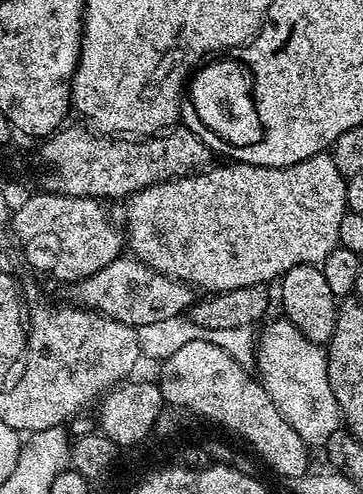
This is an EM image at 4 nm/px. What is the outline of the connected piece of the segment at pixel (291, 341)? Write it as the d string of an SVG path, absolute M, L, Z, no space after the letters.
M269 322L261 327L262 334L260 330L256 338L256 370L262 387L272 396L272 404L280 408L280 416L288 420L288 424L294 422L292 428L298 426L296 436L300 436L307 447L325 447L328 436L340 429L342 420L328 380L326 351L319 343L308 340L292 323Z

